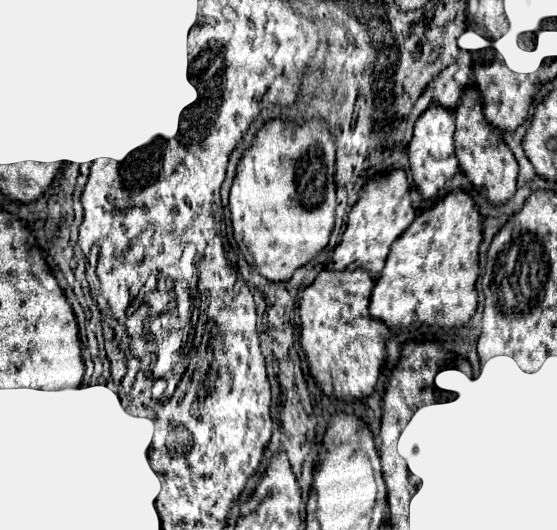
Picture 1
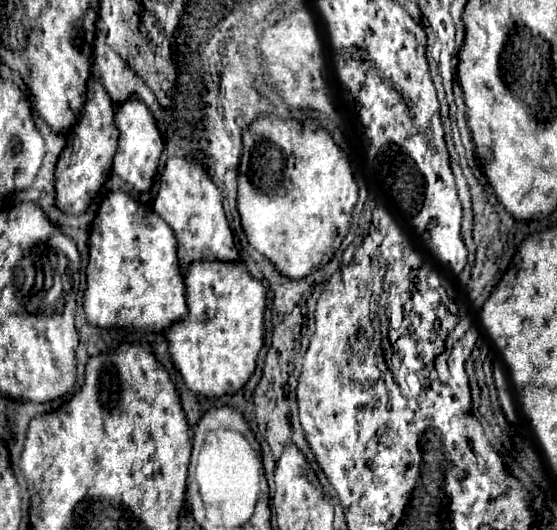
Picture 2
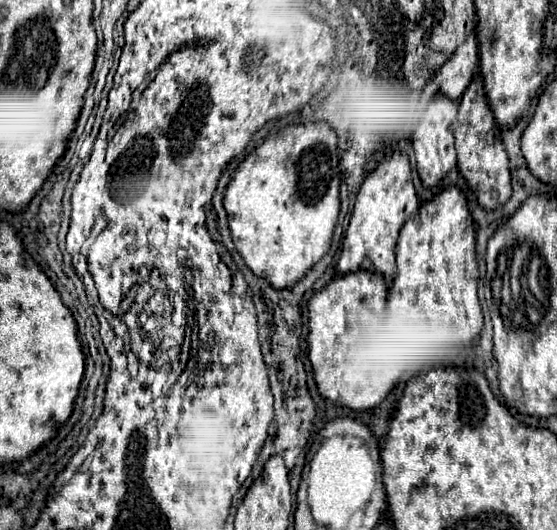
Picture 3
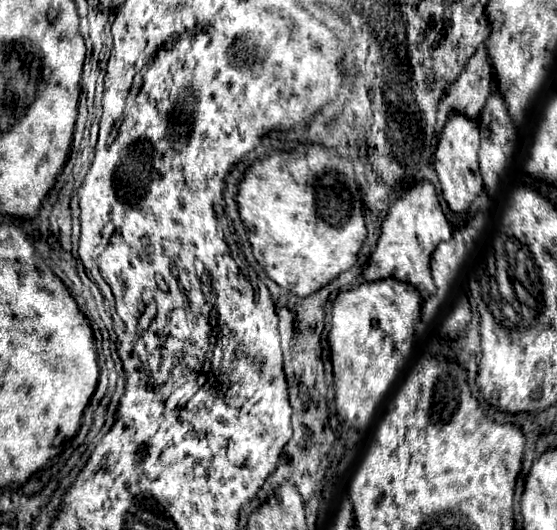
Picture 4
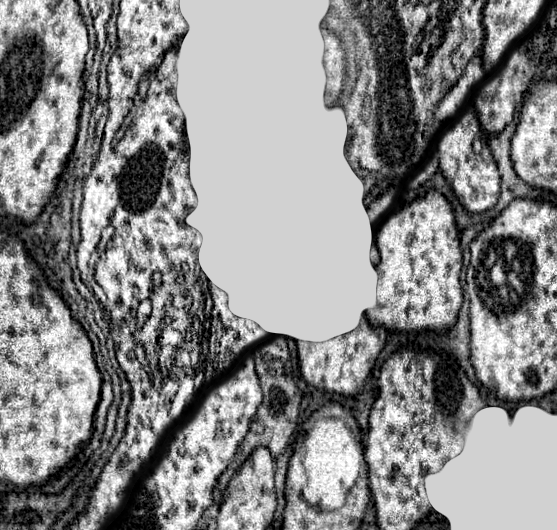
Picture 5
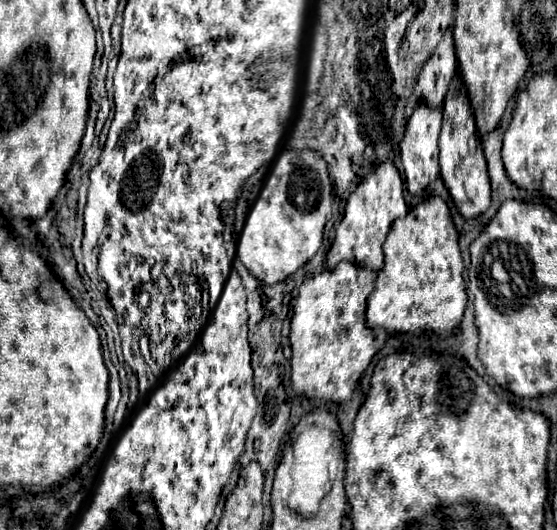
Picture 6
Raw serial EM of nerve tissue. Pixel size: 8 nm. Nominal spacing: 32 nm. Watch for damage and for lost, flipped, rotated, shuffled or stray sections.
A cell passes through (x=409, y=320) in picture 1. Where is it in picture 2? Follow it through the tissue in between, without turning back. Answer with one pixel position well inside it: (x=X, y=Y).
(x=132, y=284)

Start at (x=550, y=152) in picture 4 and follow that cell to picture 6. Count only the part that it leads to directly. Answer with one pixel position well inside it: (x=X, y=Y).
(x=544, y=150)

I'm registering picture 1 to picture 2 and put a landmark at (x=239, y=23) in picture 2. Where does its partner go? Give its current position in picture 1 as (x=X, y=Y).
(x=340, y=17)

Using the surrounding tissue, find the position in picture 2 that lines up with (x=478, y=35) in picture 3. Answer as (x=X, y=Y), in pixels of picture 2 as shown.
(x=94, y=37)

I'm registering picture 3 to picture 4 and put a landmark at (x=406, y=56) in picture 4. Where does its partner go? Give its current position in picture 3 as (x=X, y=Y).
(x=401, y=43)

